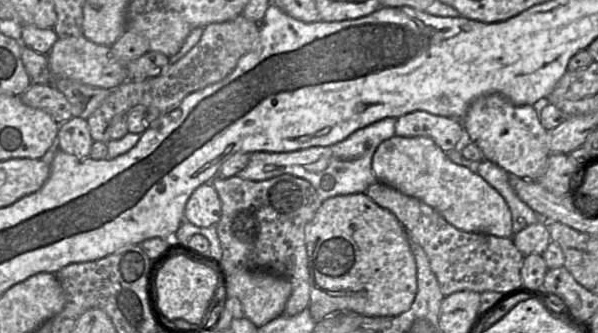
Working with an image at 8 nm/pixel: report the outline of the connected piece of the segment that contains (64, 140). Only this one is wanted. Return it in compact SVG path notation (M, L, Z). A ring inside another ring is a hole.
M72 117L59 125L56 141L59 150L77 158L87 158L93 142L86 119Z

